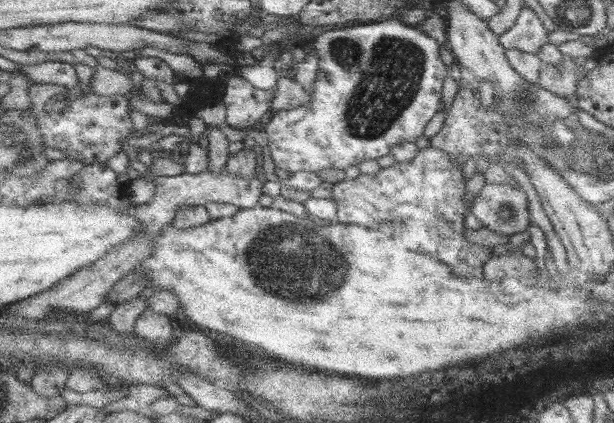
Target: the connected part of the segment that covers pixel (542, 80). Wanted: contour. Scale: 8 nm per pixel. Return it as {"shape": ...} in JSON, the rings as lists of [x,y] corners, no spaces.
{"shape":[[[570,57],[561,59],[556,65],[544,64],[538,72],[535,84],[567,100],[574,96],[576,82],[579,80],[575,68],[575,63]]]}

